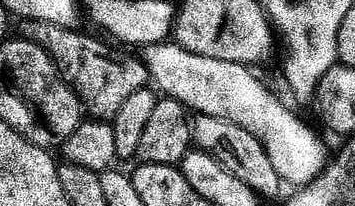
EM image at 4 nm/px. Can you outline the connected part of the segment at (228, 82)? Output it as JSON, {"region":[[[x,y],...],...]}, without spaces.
{"region":[[[166,41],[156,45],[146,46],[141,53],[141,60],[147,68],[150,80],[164,92],[162,93],[170,100],[181,102],[194,114],[210,115],[213,118],[225,119],[226,122],[236,123],[239,127],[249,131],[249,134],[264,145],[269,159],[280,182],[287,181],[291,187],[306,187],[316,178],[323,174],[323,170],[329,164],[327,149],[323,146],[323,141],[298,117],[295,113],[290,113],[257,78],[252,70],[243,64],[233,63],[231,60],[209,59],[208,56],[199,56],[196,53],[185,51],[180,45],[173,41]]]}

